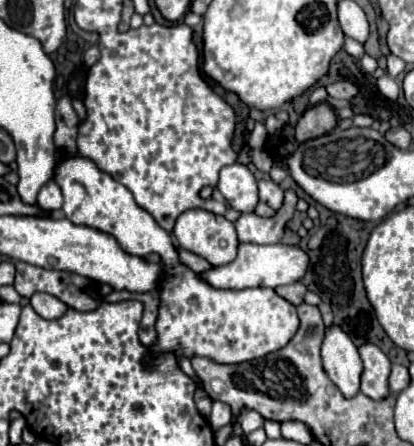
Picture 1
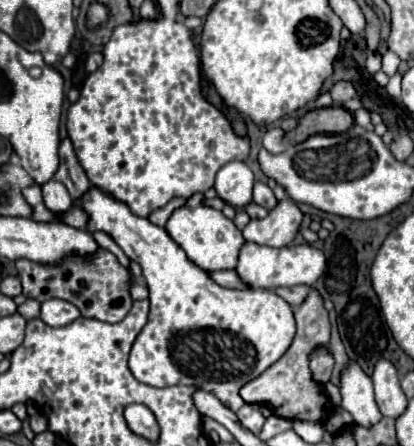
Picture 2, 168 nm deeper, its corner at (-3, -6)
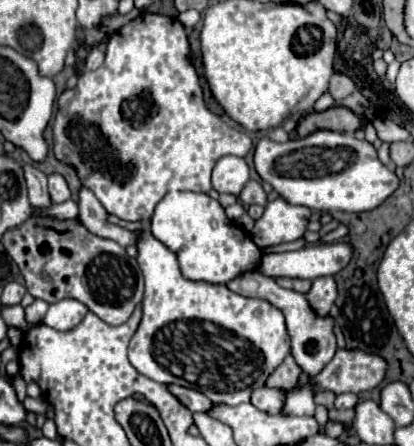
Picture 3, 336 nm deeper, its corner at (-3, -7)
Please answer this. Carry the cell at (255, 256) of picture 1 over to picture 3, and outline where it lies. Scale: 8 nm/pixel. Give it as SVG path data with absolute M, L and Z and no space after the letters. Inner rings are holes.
M328 243L328 245L308 245L298 251L264 255L258 267L260 273L268 277L296 277L296 279L316 279L324 275L336 275L352 259L350 243Z

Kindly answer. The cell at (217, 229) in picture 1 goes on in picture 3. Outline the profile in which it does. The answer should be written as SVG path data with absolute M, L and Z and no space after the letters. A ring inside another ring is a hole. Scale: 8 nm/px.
M166 193L152 213L150 231L162 245L176 253L182 275L190 281L226 285L238 275L258 269L262 261L262 249L252 241L252 235L236 221L230 221L224 207L206 193Z

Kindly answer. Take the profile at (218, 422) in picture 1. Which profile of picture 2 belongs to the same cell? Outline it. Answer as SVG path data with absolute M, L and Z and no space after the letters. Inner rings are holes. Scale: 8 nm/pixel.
M90 186L78 200L74 200L74 206L86 212L88 232L106 232L130 260L142 266L142 274L150 290L150 318L130 352L128 364L134 378L156 388L194 384L216 394L218 400L232 412L242 408L244 400L238 396L240 386L262 374L270 364L276 362L276 356L282 356L292 343L292 336L296 334L292 306L288 306L288 302L284 302L272 290L230 290L212 282L202 268L188 260L184 250L168 236L164 228L152 224L148 218L134 216L124 202L96 186Z

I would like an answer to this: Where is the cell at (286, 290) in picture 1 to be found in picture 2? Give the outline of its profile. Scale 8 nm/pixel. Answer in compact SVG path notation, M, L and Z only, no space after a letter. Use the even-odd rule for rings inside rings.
M294 286L294 288L276 288L274 290L278 296L282 296L290 306L300 306L304 302L304 298L308 296L310 288L308 286Z

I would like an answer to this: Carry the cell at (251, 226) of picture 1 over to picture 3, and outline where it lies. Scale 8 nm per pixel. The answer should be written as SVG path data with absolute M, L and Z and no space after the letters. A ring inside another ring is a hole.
M278 197L266 203L264 215L256 221L252 229L252 239L260 249L268 245L296 241L304 235L310 213L312 211L308 207L290 205L282 197Z

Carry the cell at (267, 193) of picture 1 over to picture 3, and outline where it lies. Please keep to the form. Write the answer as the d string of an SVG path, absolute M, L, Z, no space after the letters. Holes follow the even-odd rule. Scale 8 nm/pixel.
M248 181L244 185L244 189L240 191L240 201L248 207L252 203L258 203L258 205L266 205L266 193L262 189L262 185L258 181Z

